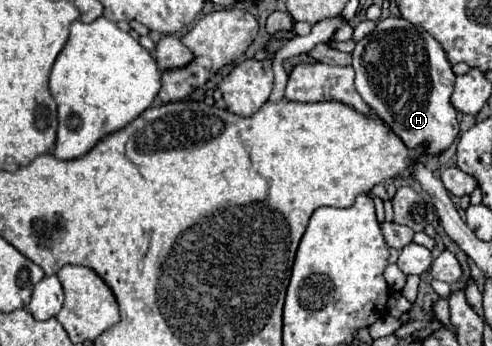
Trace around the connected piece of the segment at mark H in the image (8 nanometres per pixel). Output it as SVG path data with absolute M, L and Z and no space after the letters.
M388 17L378 21L376 29L356 43L352 59L356 91L406 147L424 147L426 155L440 155L454 143L458 113L450 105L450 95L456 75L442 45L430 33L402 17Z

